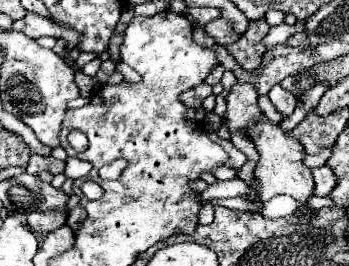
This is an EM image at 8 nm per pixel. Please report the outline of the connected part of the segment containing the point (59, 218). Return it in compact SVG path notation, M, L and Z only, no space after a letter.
M53 208L45 212L37 210L37 212L27 214L27 224L37 234L49 234L57 230L59 226L63 226L65 222L67 222L67 212L63 208Z

